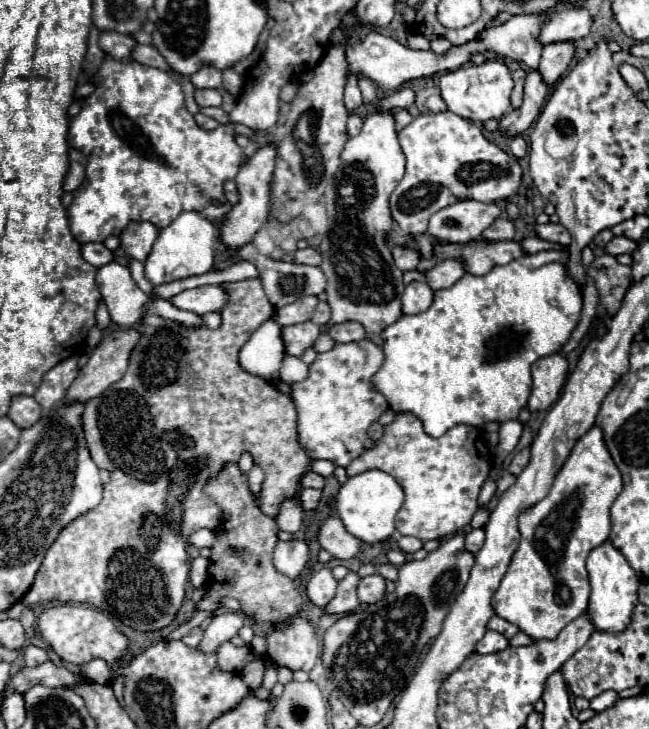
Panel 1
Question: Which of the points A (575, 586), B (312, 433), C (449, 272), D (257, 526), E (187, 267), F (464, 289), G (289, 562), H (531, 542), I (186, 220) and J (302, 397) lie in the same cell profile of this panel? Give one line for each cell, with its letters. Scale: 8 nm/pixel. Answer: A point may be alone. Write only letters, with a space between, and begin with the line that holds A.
A H
B J
C
D
E I
F
G

